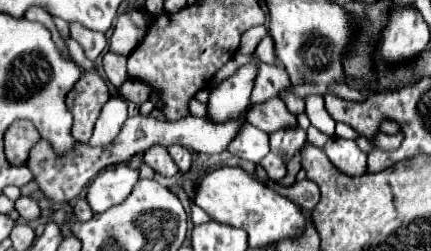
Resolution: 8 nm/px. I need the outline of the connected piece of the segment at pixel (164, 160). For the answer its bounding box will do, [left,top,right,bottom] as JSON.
[143,146,179,176]

